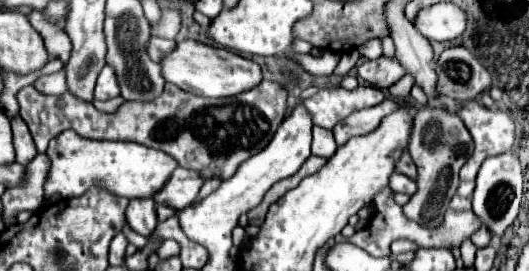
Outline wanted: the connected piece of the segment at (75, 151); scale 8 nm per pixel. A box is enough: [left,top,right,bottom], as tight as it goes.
[41,130,179,208]

